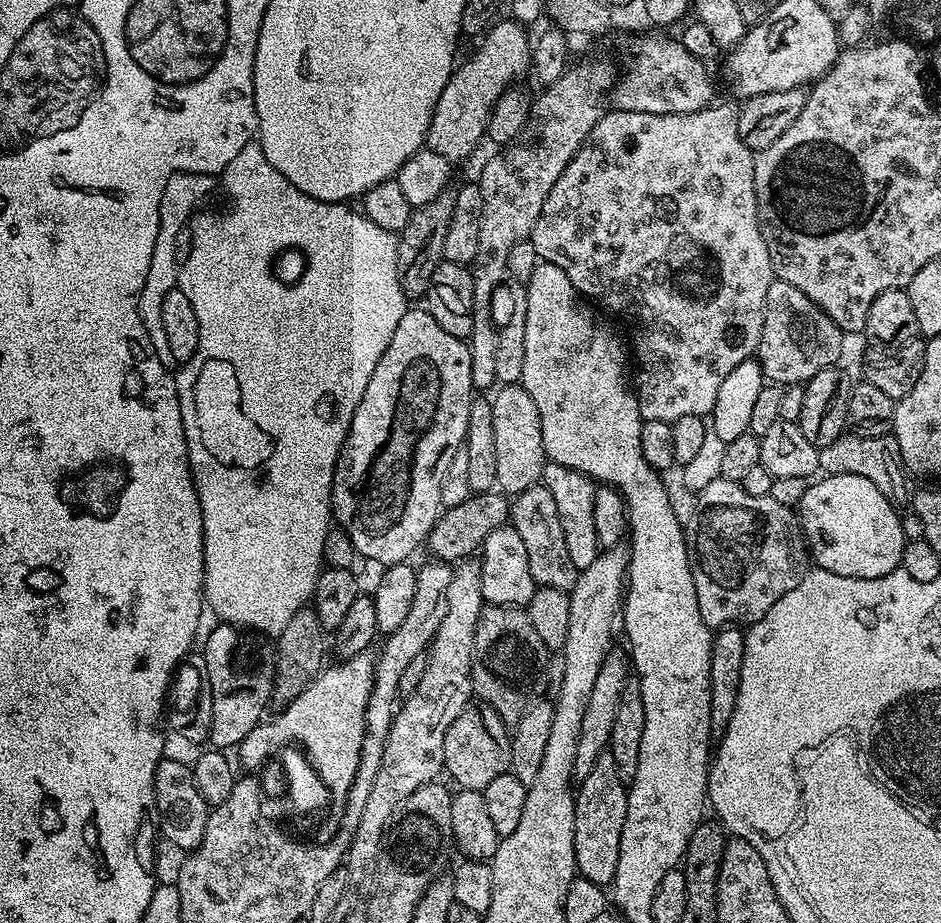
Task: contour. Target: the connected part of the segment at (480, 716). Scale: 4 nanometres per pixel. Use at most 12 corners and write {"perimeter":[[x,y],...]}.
{"perimeter":[[470,702],[444,739],[444,772],[483,792],[512,767],[509,725]]}

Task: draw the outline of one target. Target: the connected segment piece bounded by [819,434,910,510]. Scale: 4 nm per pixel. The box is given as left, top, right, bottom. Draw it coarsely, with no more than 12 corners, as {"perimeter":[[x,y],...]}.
{"perimeter":[[895,435],[834,438],[820,449],[824,476],[858,474],[893,508],[910,504]]}

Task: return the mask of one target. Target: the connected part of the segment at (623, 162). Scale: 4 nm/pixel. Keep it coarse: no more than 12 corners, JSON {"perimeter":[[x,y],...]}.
{"perimeter":[[739,103],[605,111],[530,239],[707,417],[774,273]]}

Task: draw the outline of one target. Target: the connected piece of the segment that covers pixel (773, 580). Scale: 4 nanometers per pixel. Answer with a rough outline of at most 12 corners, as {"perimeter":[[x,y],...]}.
{"perimeter":[[721,478],[684,541],[702,622],[756,624],[810,570],[797,513]]}

